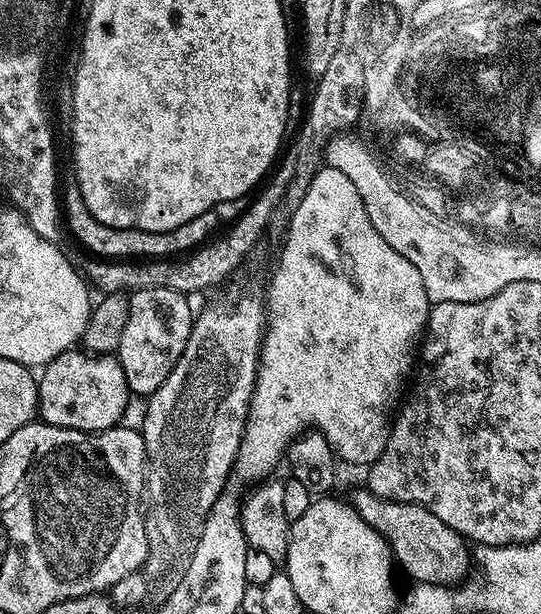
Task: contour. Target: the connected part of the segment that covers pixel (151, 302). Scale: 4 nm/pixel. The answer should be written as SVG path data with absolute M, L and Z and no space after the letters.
M143 288L132 291L128 297L130 311L115 356L121 361L130 391L134 395L148 396L159 389L167 376L171 376L171 368L175 368L179 356L183 356L194 317L187 308L186 295L180 290Z

